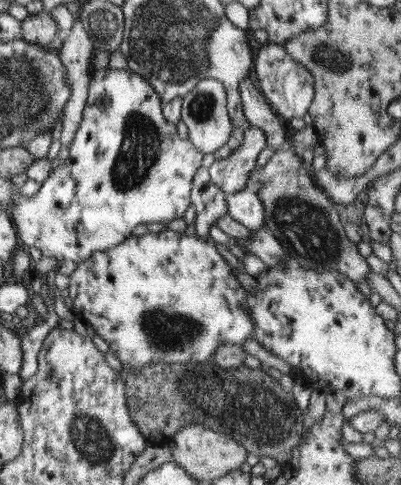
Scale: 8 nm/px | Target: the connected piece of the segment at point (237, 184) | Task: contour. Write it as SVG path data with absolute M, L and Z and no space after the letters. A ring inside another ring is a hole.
M247 126L243 131L243 138L240 140L238 148L233 150L228 156L221 160L215 160L209 166L209 176L216 190L224 191L226 195L234 194L246 187L248 175L254 171L250 166L254 166L257 156L266 146L267 136L264 129L257 126Z

